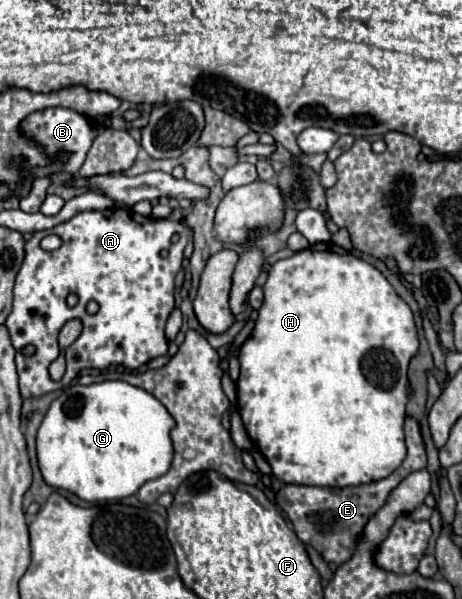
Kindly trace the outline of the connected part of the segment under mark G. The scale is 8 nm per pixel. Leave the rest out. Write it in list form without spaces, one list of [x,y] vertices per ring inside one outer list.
[[[103,381],[93,385],[73,385],[65,389],[49,407],[37,433],[37,459],[47,485],[75,493],[79,499],[95,503],[135,495],[137,489],[167,473],[171,467],[171,427],[175,419],[147,391],[127,381]]]

